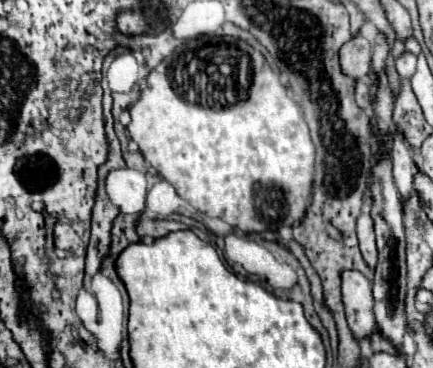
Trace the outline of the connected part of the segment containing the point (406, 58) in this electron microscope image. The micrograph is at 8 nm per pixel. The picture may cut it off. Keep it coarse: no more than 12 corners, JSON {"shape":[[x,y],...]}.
{"shape":[[404,51],[396,59],[400,77],[412,77],[416,55]]}

